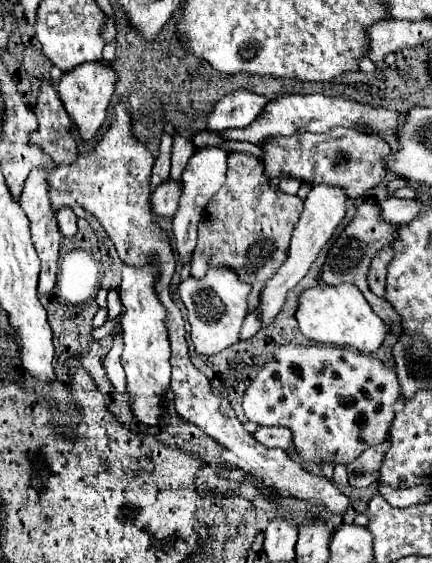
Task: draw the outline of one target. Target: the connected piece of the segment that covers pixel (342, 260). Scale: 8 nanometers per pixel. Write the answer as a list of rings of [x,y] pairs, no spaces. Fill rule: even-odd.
[[[362,203],[358,207],[354,219],[342,229],[342,233],[336,239],[336,243],[330,247],[328,257],[326,257],[326,265],[322,265],[322,269],[320,269],[320,281],[328,283],[328,285],[338,285],[338,283],[352,283],[352,285],[356,285],[362,291],[362,295],[366,297],[366,301],[370,303],[372,311],[382,321],[392,323],[392,337],[400,337],[400,333],[402,333],[400,317],[396,317],[396,311],[392,309],[392,305],[386,299],[376,297],[368,289],[368,285],[366,285],[366,273],[368,273],[368,265],[370,265],[372,255],[378,249],[382,249],[386,245],[392,245],[392,241],[396,237],[396,225],[390,225],[390,223],[382,221],[378,213],[380,213],[380,207],[376,203]]]

